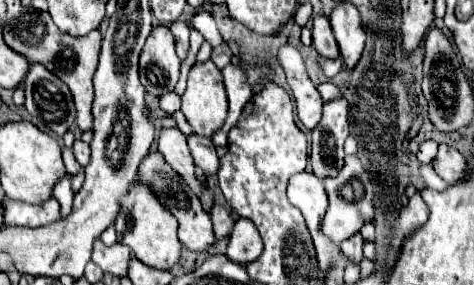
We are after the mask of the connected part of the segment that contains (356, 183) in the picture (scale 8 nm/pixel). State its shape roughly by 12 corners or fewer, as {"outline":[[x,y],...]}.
{"outline":[[358,156],[324,186],[322,232],[342,244],[374,220],[374,188]]}

